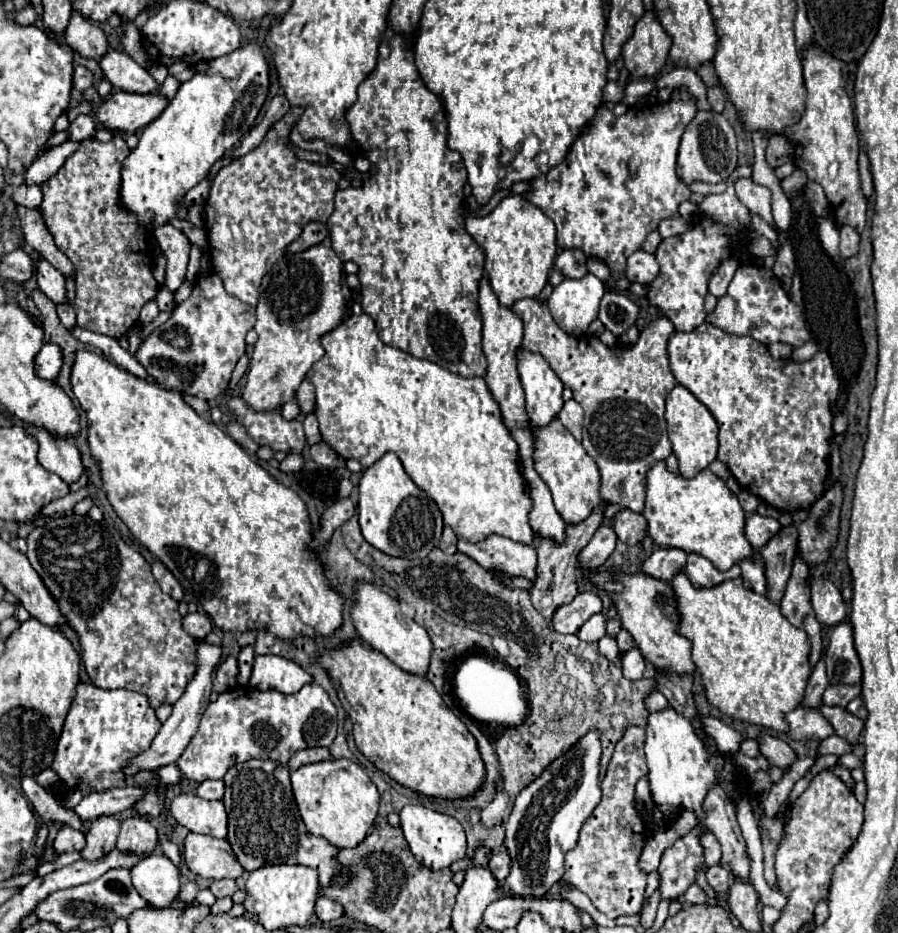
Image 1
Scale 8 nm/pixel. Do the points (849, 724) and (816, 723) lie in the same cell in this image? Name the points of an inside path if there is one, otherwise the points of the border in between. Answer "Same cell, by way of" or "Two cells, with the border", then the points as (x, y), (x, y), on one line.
Two cells, with the border (819, 707), (820, 712), (824, 715), (824, 718), (827, 718), (828, 722), (832, 723), (832, 726), (835, 730), (835, 735)

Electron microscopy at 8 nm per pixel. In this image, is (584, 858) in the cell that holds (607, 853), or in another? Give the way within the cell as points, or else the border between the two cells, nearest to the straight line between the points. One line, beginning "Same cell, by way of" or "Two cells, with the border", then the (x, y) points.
Same cell, by way of (595, 851)

